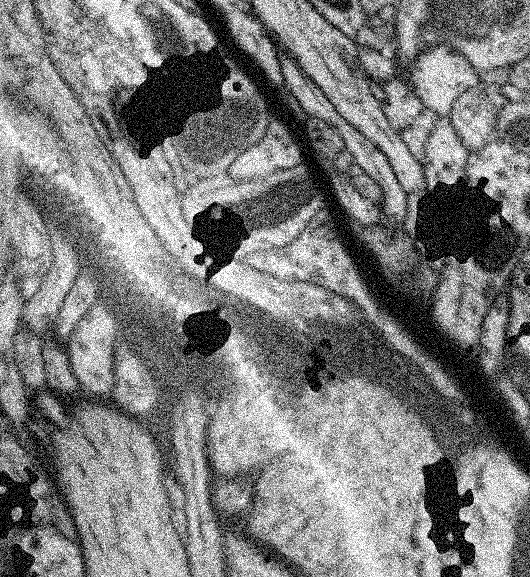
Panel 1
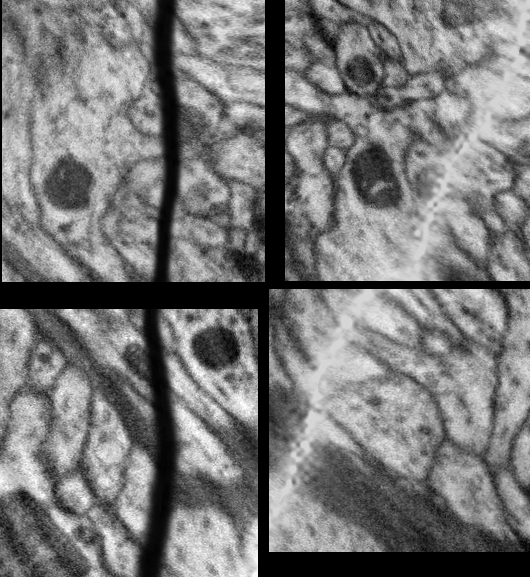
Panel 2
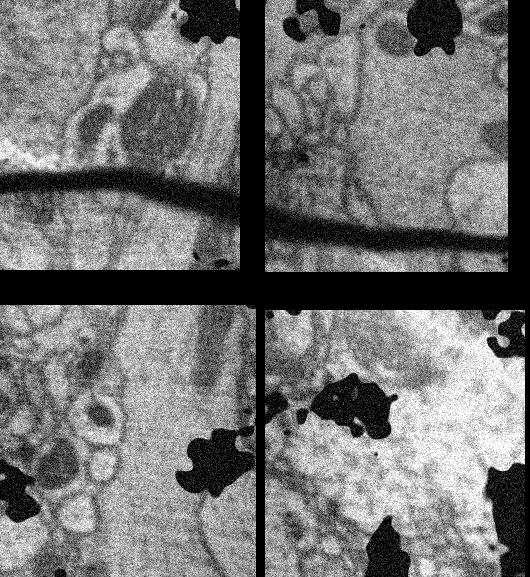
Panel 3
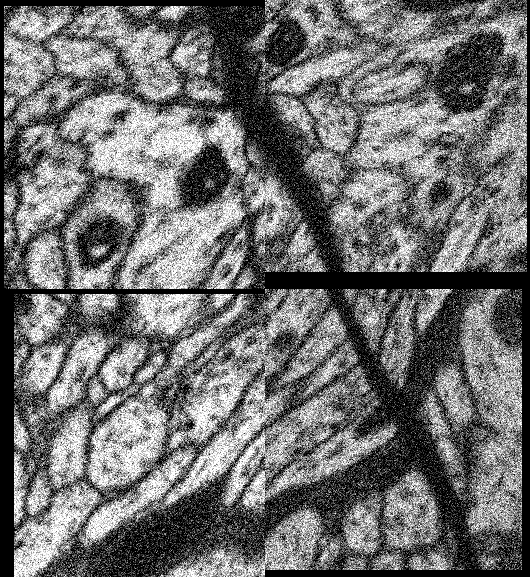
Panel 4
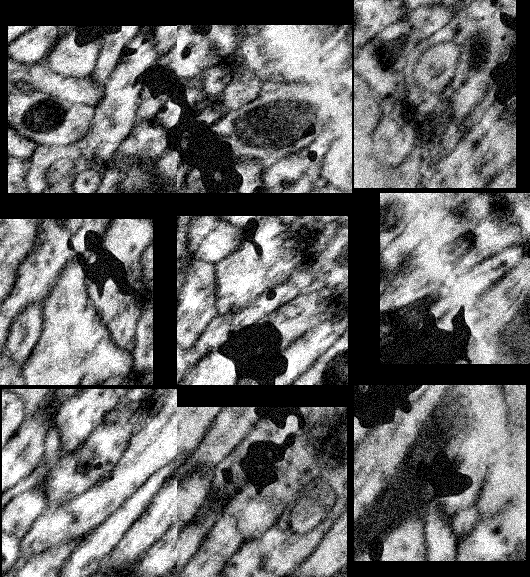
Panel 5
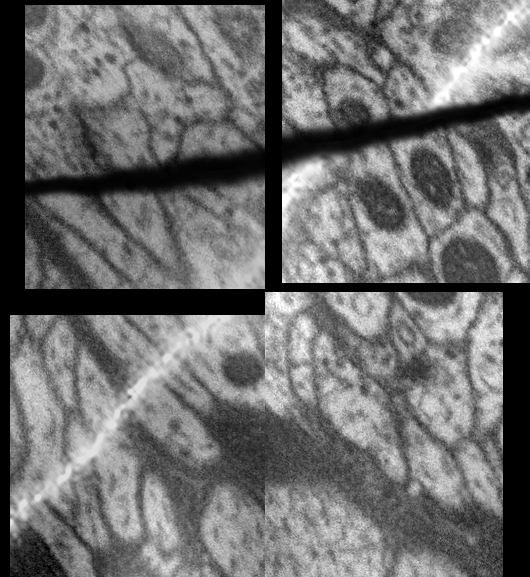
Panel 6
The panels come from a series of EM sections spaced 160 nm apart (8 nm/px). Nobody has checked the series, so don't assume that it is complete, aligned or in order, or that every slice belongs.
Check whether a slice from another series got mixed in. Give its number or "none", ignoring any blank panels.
3

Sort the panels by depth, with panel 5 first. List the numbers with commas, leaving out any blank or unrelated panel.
5, 4, 2, 6, 1

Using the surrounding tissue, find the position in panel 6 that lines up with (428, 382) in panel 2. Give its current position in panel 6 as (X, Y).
(409, 401)

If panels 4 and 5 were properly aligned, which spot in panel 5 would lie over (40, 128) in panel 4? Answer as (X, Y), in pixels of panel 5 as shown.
(71, 157)

